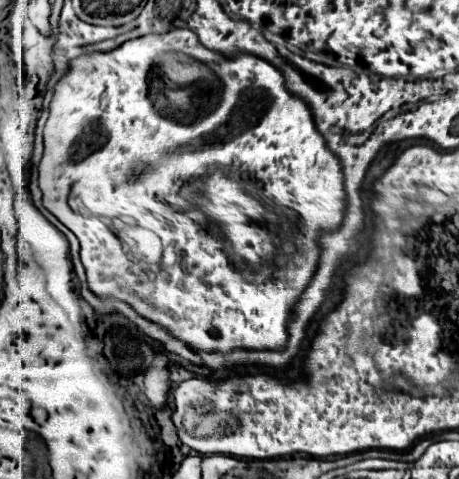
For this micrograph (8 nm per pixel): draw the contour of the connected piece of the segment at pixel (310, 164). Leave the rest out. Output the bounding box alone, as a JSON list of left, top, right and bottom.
[40,29,346,353]

